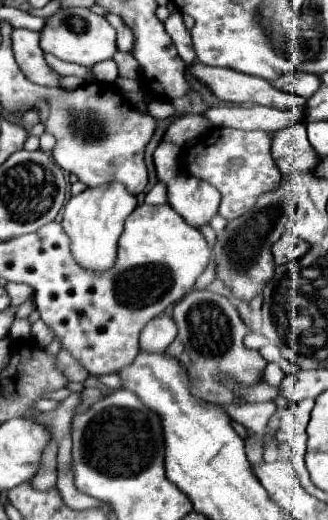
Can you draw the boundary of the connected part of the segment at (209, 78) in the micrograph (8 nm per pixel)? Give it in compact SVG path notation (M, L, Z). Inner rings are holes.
M203 63L193 65L191 75L209 85L217 99L225 103L245 103L251 101L255 105L275 107L275 109L293 109L303 107L305 99L293 93L283 93L271 87L269 81L245 75L239 71L223 69L223 67L205 67Z

